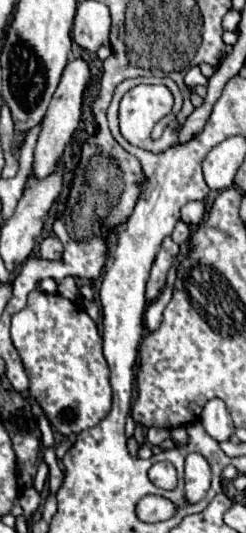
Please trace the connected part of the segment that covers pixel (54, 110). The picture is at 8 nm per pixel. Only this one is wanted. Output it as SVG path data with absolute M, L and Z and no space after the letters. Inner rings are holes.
M73 58L67 62L65 70L63 70L63 76L61 76L61 82L53 94L53 100L49 104L49 110L43 118L43 128L41 128L41 134L39 134L39 140L37 140L37 146L35 146L35 160L33 160L33 174L37 178L43 178L47 174L51 174L51 170L55 168L57 160L61 158L67 142L71 140L73 132L77 130L79 126L79 120L81 120L81 106L83 106L83 92L85 92L85 86L91 78L91 72L89 72L89 64L83 60L83 58Z

